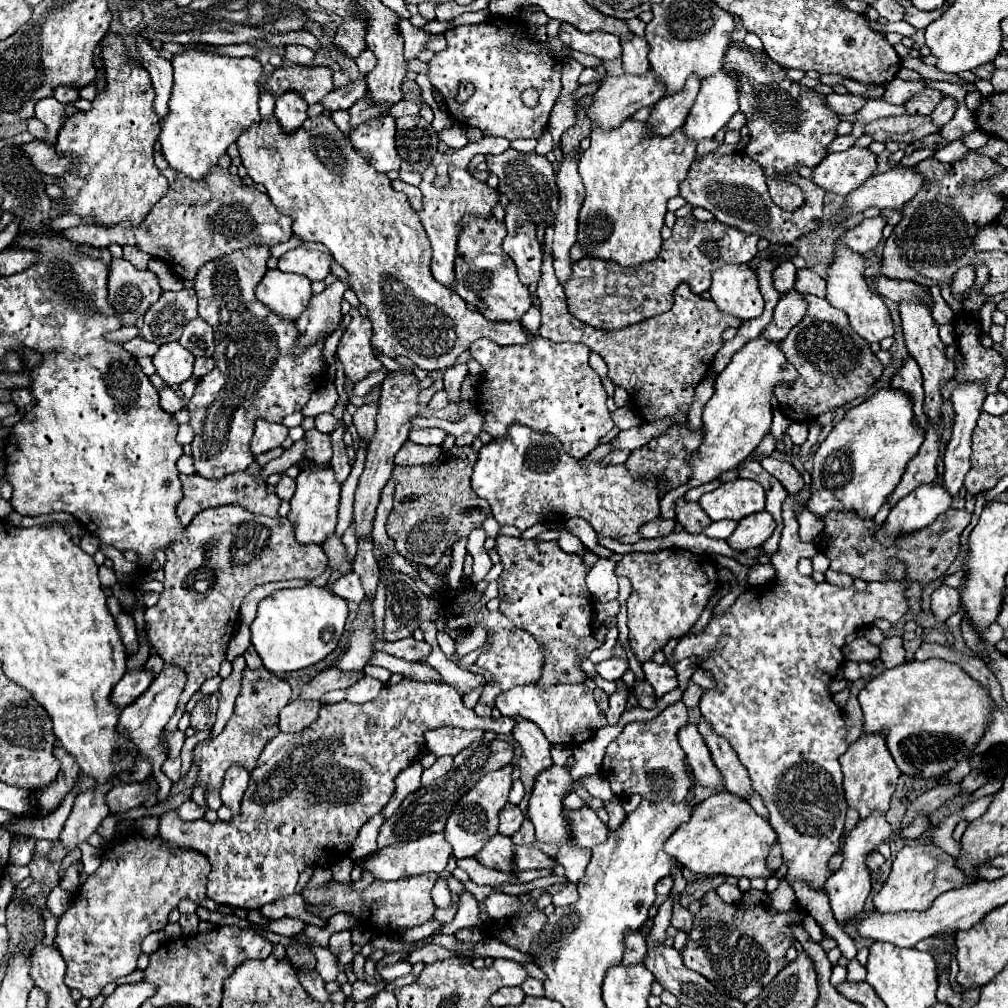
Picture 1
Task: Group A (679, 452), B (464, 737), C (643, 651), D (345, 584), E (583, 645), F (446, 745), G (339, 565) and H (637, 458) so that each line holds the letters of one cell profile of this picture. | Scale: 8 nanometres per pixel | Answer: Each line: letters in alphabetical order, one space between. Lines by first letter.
A H
B F
C
D
E
G

